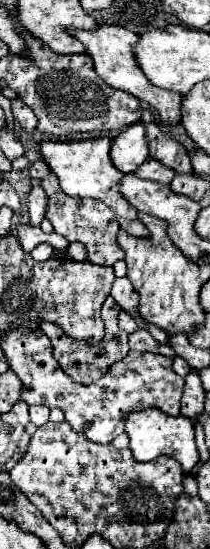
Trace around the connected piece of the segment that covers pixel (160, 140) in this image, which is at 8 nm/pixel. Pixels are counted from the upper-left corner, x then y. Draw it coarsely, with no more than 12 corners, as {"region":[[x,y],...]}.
{"region":[[148,110],[146,128],[150,156],[178,174],[190,174],[186,148],[162,132]]}

